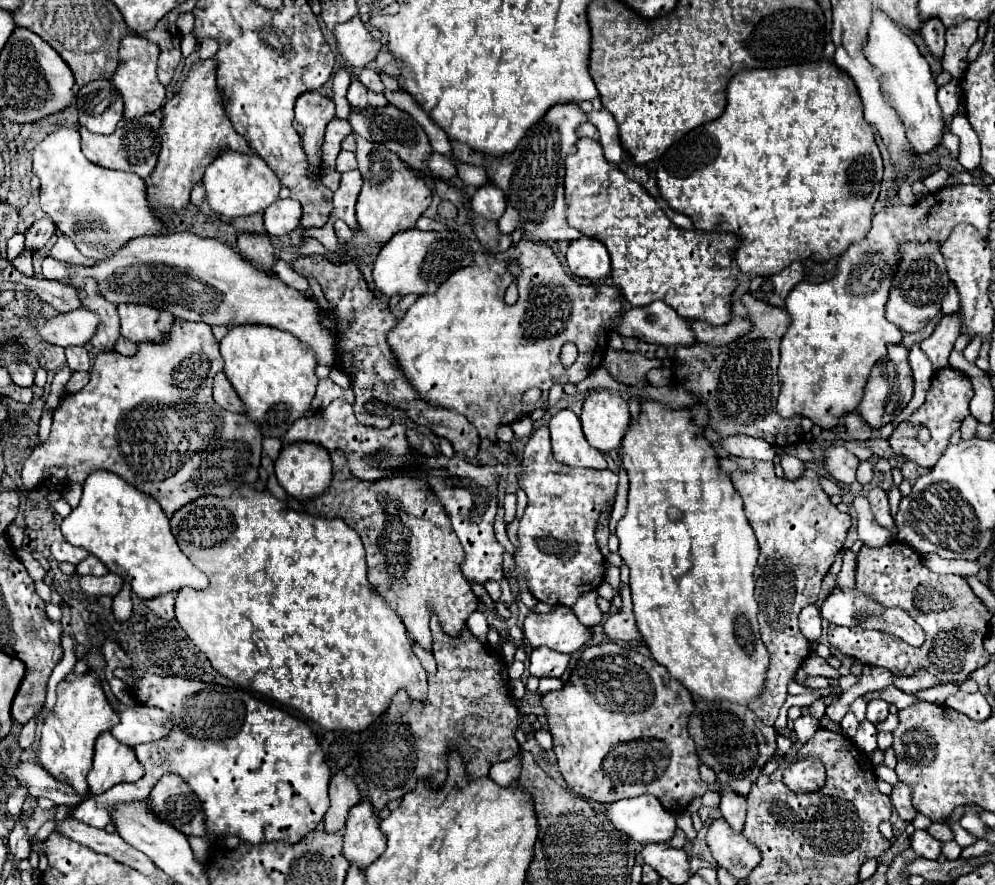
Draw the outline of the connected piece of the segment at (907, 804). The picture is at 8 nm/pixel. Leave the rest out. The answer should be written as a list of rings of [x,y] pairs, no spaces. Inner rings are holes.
[[[899,782],[899,784],[893,788],[893,792],[891,792],[891,800],[893,800],[899,816],[901,816],[903,820],[911,822],[916,816],[917,811],[913,808],[913,804],[911,804],[911,790],[907,788],[907,784],[901,784],[901,782]]]

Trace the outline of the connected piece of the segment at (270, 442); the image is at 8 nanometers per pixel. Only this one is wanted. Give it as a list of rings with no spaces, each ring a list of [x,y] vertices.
[[[265,438],[263,440],[263,450],[265,450],[267,456],[271,456],[275,460],[281,452],[281,440],[279,438]]]

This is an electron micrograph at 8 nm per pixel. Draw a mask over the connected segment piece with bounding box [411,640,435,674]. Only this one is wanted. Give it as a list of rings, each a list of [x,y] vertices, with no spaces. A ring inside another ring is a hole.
[[[411,640],[411,644],[413,644],[413,652],[415,652],[417,658],[421,660],[423,668],[425,668],[429,674],[433,674],[433,672],[435,672],[435,658],[433,658],[433,654],[431,654],[431,652],[425,652],[415,640]]]

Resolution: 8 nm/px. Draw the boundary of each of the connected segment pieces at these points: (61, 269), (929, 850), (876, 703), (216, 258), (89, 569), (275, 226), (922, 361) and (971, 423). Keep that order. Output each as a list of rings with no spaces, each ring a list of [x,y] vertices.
[[[47,256],[43,260],[43,270],[41,270],[43,278],[45,280],[57,280],[57,282],[63,282],[63,284],[69,284],[69,278],[67,278],[67,266],[51,256]]]
[[[915,830],[915,834],[911,836],[911,848],[929,860],[937,860],[941,854],[941,842],[935,840],[931,834],[927,834],[927,830]]]
[[[871,700],[867,704],[867,720],[877,724],[877,722],[883,722],[889,714],[889,704],[885,700]]]
[[[189,232],[141,236],[131,240],[117,256],[97,262],[97,266],[69,266],[73,284],[85,278],[99,282],[101,294],[113,302],[137,302],[167,310],[177,318],[205,324],[265,324],[291,332],[301,342],[315,350],[319,364],[333,366],[335,340],[333,334],[321,326],[321,310],[313,298],[287,286],[275,274],[255,268],[229,246],[219,240],[199,238]]]
[[[91,554],[77,566],[77,574],[93,574],[93,576],[101,576],[101,574],[107,574],[107,566],[99,560],[99,558],[93,558]]]
[[[291,198],[277,200],[265,210],[265,230],[271,236],[283,236],[293,232],[301,220],[301,204]]]
[[[915,344],[909,352],[909,362],[911,362],[911,368],[913,368],[913,378],[915,378],[915,396],[913,400],[909,402],[909,406],[901,411],[899,416],[895,416],[893,420],[893,426],[896,428],[901,422],[908,419],[925,400],[925,394],[929,390],[929,384],[931,384],[931,378],[933,378],[933,366],[931,366],[931,360],[927,358],[927,354],[919,348],[919,344]]]
[[[969,415],[965,418],[960,427],[961,438],[963,440],[968,440],[975,437],[977,425],[978,422],[973,416]]]

